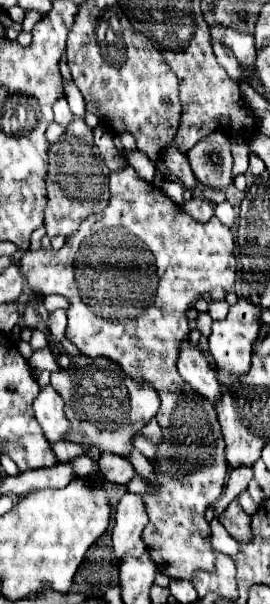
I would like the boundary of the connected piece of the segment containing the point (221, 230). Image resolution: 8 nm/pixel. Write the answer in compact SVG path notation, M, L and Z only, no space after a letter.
M132 166L124 168L122 172L112 172L110 174L110 200L108 200L108 206L104 208L102 214L96 214L96 216L90 216L84 220L84 224L80 226L80 230L76 234L72 234L70 238L66 238L66 244L62 250L28 250L22 258L22 266L20 270L24 272L24 276L28 278L30 282L30 288L40 292L42 296L48 296L48 294L62 294L70 300L70 308L68 308L68 328L66 328L66 338L86 356L106 356L106 358L112 358L114 362L118 362L122 366L122 362L130 362L130 372L134 376L140 376L140 378L146 378L160 394L160 400L162 400L162 406L156 414L156 420L160 424L160 428L166 432L166 436L162 436L162 442L158 446L158 452L156 452L156 458L154 458L154 472L156 472L156 494L144 494L142 496L142 502L144 502L144 508L146 508L146 514L148 514L148 524L142 532L142 542L146 548L150 550L156 550L156 554L150 554L150 558L156 562L158 566L158 572L170 576L170 578L192 578L192 574L196 570L206 570L206 572L212 572L214 570L214 550L210 546L210 526L208 522L204 520L204 512L208 510L208 506L222 494L222 488L226 484L226 474L228 474L228 462L224 458L224 436L222 436L222 430L220 430L220 424L218 424L218 416L216 416L216 410L214 406L208 406L208 402L204 402L204 398L200 398L200 394L196 394L188 382L184 382L176 370L176 356L178 356L178 350L180 350L180 340L186 340L188 338L188 320L186 320L186 310L192 308L192 302L196 302L206 290L212 290L212 286L220 286L224 290L230 290L234 284L236 284L236 256L234 256L234 236L230 232L228 226L224 226L216 216L206 222L206 224L200 224L196 220L192 220L180 206L176 206L162 190L158 190L158 186L154 184L148 184L144 182L136 170Z

